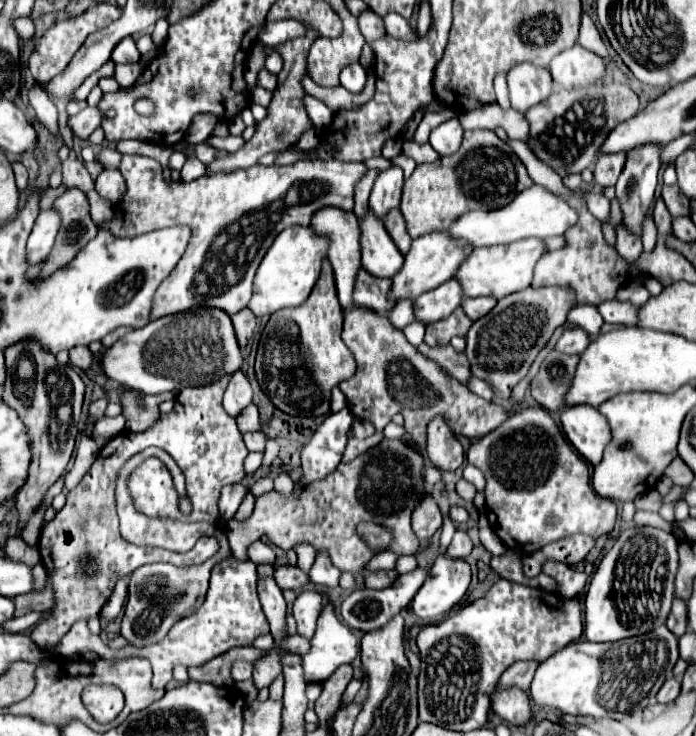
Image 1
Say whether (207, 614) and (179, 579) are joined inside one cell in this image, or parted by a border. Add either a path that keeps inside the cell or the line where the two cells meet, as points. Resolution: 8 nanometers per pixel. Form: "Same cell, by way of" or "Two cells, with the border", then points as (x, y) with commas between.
Two cells, with the border (170, 631), (179, 620), (191, 616), (193, 612), (196, 612), (201, 607), (210, 586), (212, 569), (218, 564)

